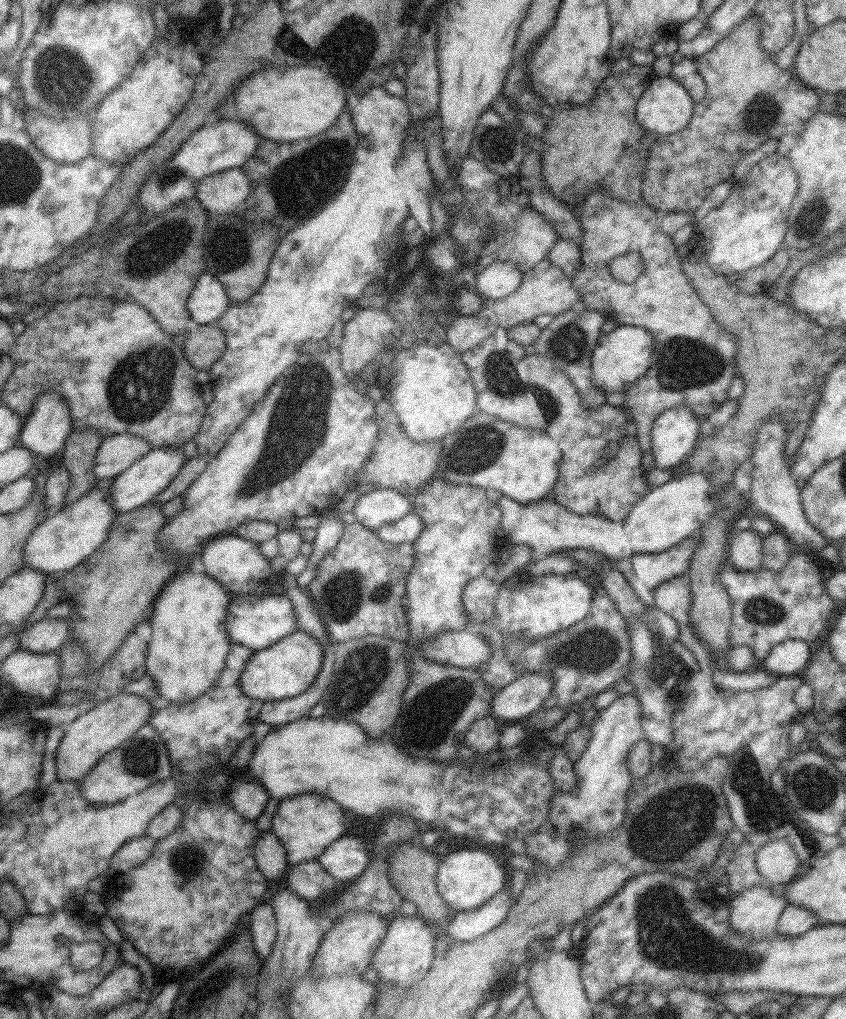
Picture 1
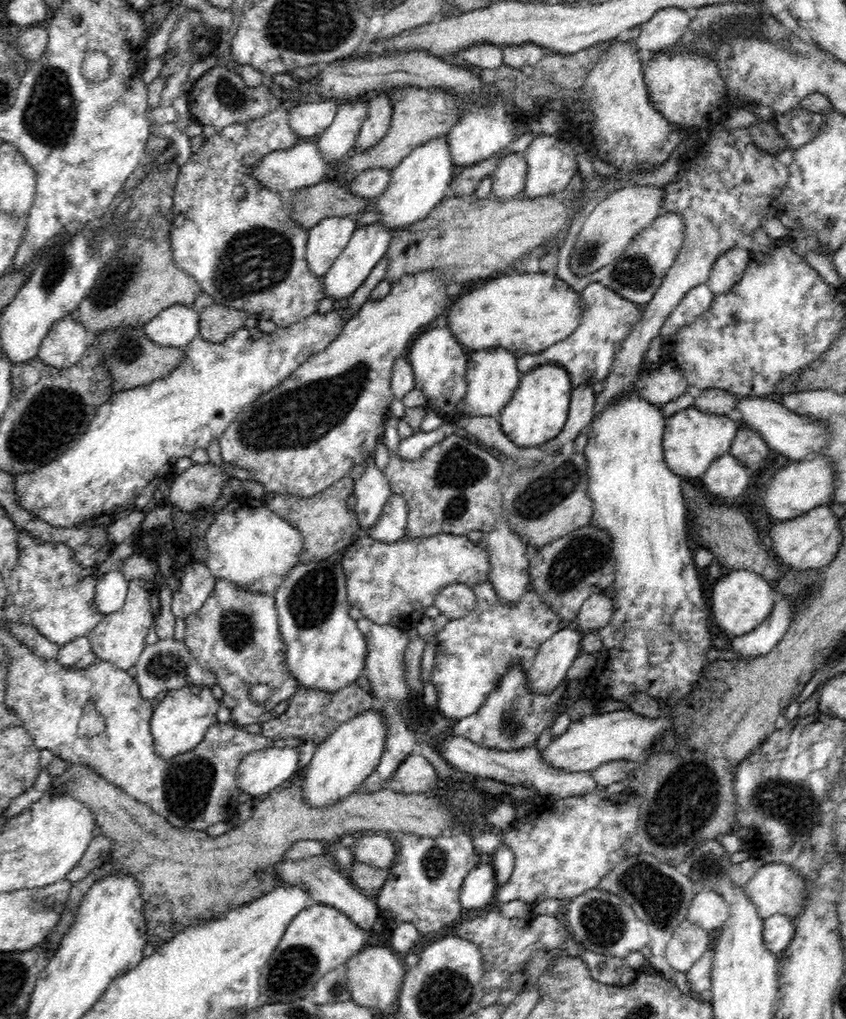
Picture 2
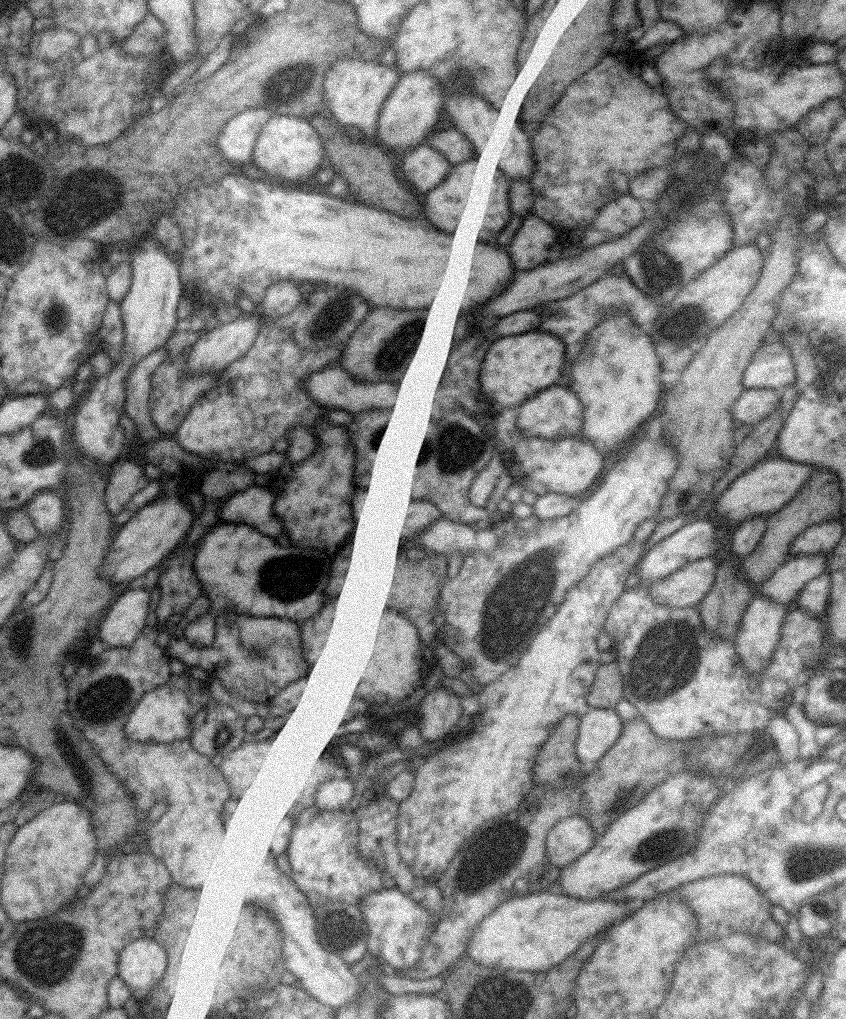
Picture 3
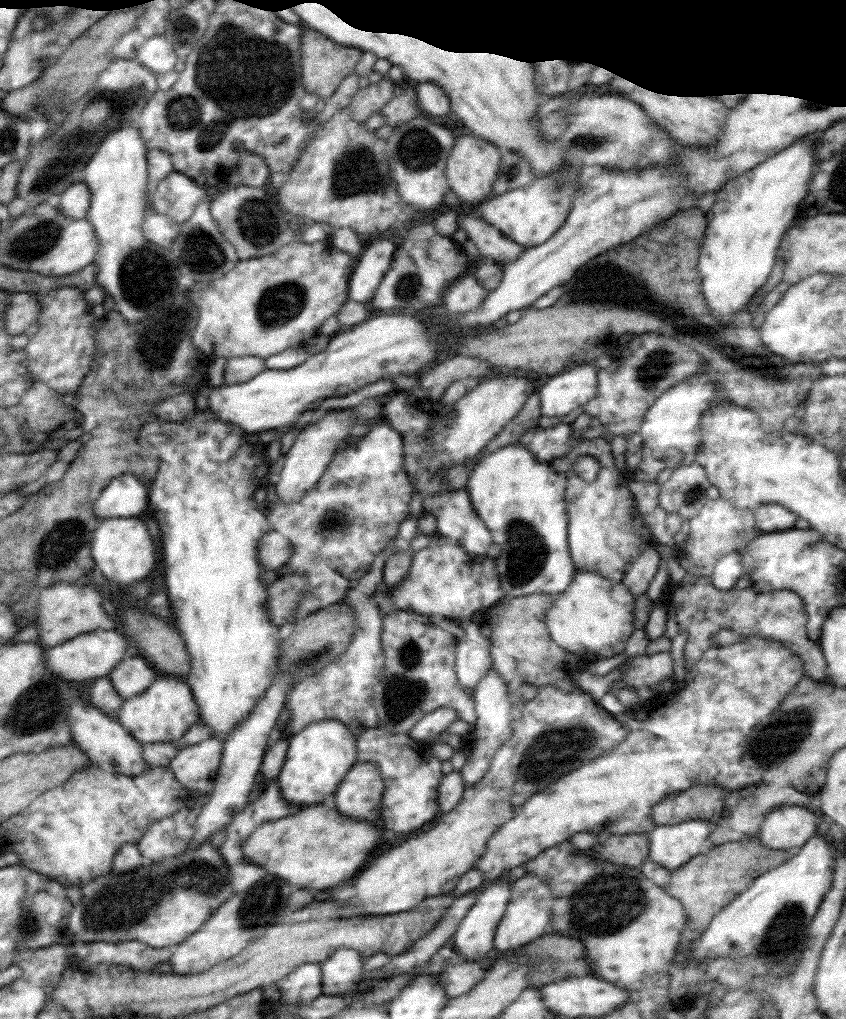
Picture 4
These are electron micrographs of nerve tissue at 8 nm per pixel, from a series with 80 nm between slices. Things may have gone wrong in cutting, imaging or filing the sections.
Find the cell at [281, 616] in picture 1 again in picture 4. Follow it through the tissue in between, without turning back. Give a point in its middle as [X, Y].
[359, 795]

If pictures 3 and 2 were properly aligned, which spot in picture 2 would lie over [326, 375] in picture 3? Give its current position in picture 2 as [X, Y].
[517, 564]

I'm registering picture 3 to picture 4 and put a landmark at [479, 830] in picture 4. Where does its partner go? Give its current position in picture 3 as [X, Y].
[598, 535]

